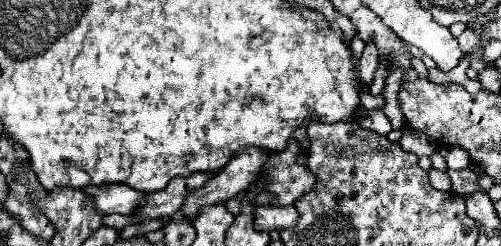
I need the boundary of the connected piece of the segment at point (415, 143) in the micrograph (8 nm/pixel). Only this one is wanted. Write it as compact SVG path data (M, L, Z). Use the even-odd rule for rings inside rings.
M404 129L402 139L400 139L400 147L404 151L414 153L414 155L432 155L436 151L436 145L430 143L426 135L422 135L418 131L410 131L410 129Z

